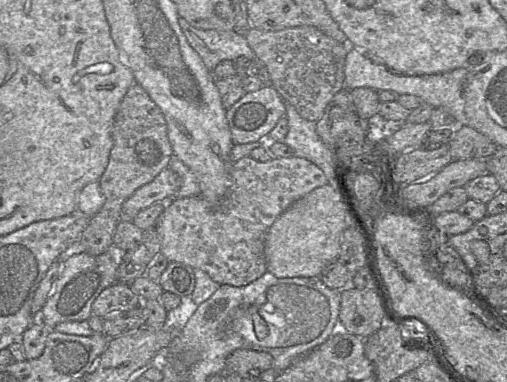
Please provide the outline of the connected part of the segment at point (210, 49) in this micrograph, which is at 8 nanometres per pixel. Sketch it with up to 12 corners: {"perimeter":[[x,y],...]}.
{"perimeter":[[179,16],[188,43],[210,72],[223,60],[260,59],[233,30],[203,30]]}

